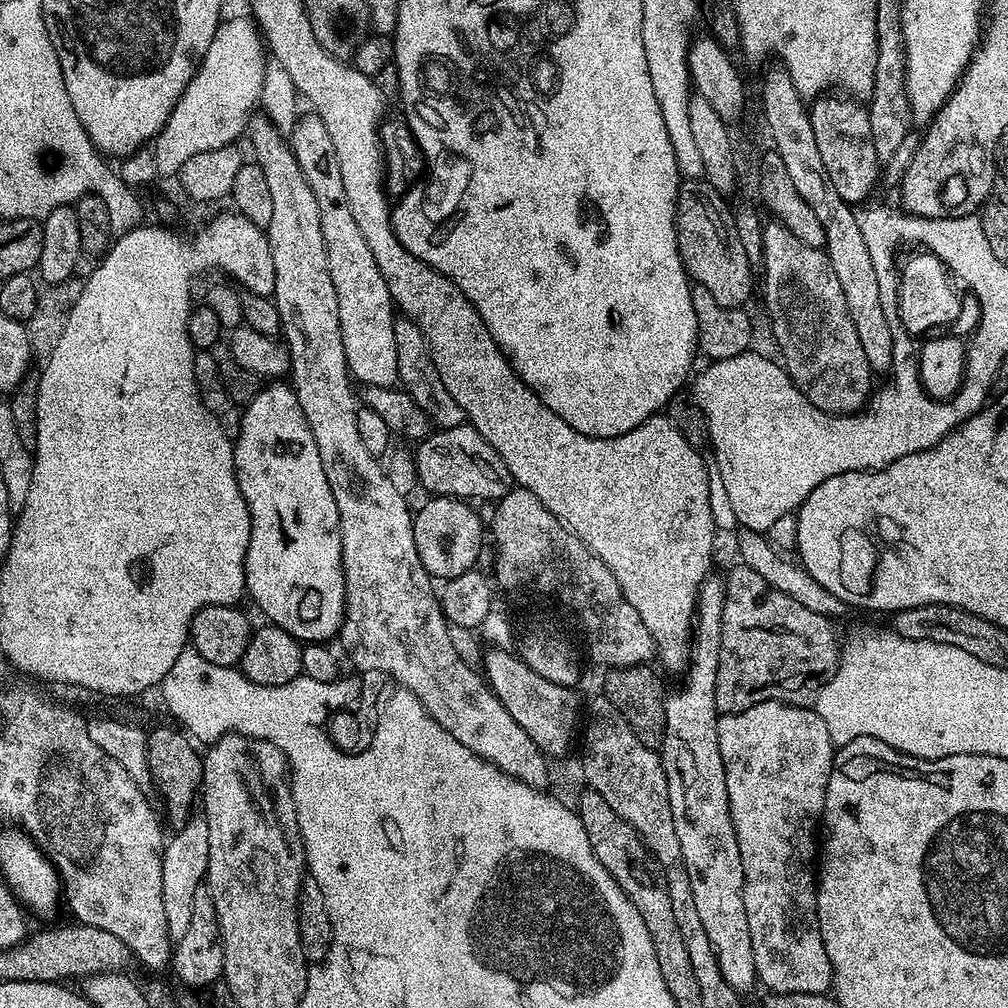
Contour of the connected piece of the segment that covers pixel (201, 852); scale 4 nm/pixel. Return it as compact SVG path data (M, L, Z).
M196 814L188 823L175 829L167 837L162 858L162 902L166 906L168 939L178 942L190 927L190 914L194 910L194 894L205 883L210 854L210 830L207 819Z

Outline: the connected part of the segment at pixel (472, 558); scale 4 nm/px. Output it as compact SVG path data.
M432 496L419 509L415 509L412 518L414 546L422 566L429 576L443 582L458 578L458 574L471 572L477 567L480 547L486 544L486 524L480 521L471 503L450 496Z

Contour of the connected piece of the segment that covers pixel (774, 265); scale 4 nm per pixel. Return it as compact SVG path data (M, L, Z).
M779 222L765 223L762 250L764 300L768 303L772 332L776 335L776 344L780 347L781 354L784 355L782 364L788 369L788 376L815 408L821 408L831 416L859 413L873 395L874 373L868 365L866 350L862 350L862 342L858 342L858 330L854 330L854 322L846 306L846 294L842 294L842 282L838 282L838 274L834 274L834 266L830 266L827 252L823 247L815 248L802 242L802 238L798 238L786 225Z

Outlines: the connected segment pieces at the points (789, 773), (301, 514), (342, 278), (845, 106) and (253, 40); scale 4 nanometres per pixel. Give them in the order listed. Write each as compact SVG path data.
M767 700L761 704L750 706L745 712L731 712L717 719L716 730L720 733L720 753L724 763L724 777L728 787L728 801L734 806L740 804L760 804L760 816L752 817L748 812L737 811L736 837L742 854L742 866L744 867L744 888L746 891L746 903L748 917L750 918L750 938L754 946L754 966L756 975L761 985L765 984L772 994L824 994L832 988L832 967L830 958L826 954L826 946L822 942L820 923L816 913L816 882L817 873L814 871L814 861L818 856L818 825L824 814L826 802L826 786L830 782L830 770L832 769L832 757L834 745L830 734L826 730L826 722L822 722L820 715L811 707L800 704L786 704L778 700Z
M268 382L261 387L260 393L248 403L243 409L240 418L240 433L234 437L234 447L232 449L234 454L234 470L236 471L236 481L238 486L242 490L242 498L246 502L246 506L250 510L250 522L252 523L252 533L250 534L250 542L248 543L248 549L246 550L246 562L244 563L244 587L247 595L252 595L252 600L258 607L264 611L265 621L271 622L279 631L288 632L295 639L301 642L307 642L307 640L324 640L320 642L328 642L328 639L335 637L339 633L340 628L344 624L344 567L342 566L342 542L340 541L340 519L338 518L338 506L334 502L334 494L330 490L330 482L326 482L326 470L322 470L322 458L318 454L318 442L314 442L314 434L310 434L310 426L306 422L306 414L302 414L302 406L298 402L296 392L292 387L284 382Z
M353 231L350 238L352 244L332 244L331 255L334 257L328 261L330 278L334 282L334 290L338 294L338 322L342 326L342 346L346 354L348 371L361 385L390 388L398 380L398 354L394 346L394 326L397 317L392 316L394 305L388 284L382 278L382 270L374 262L374 254L370 254L370 246L364 244L362 234Z
M821 94L811 101L808 117L814 126L814 138L818 138L818 154L822 154L834 190L853 206L867 201L882 168L881 161L876 159L867 107L847 94Z
M244 16L227 17L218 25L210 50L206 50L204 60L170 114L172 138L188 138L188 154L236 144L239 136L241 139L245 135L248 121L260 103L266 48L255 23Z

